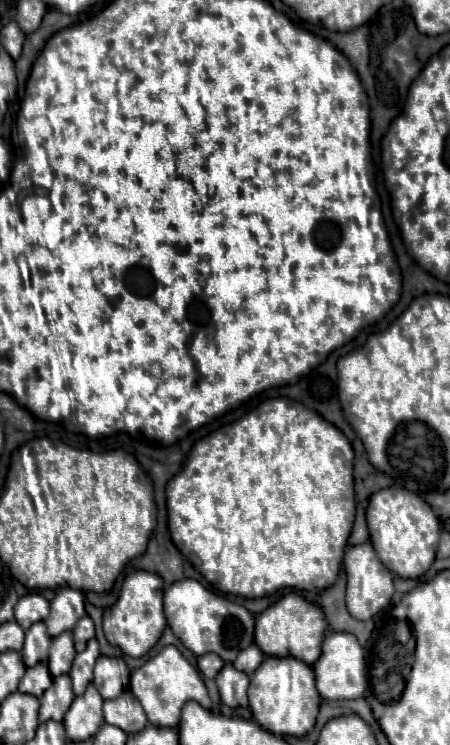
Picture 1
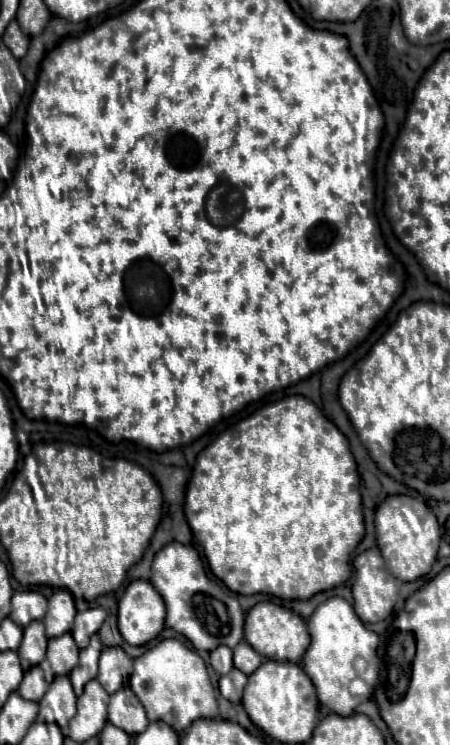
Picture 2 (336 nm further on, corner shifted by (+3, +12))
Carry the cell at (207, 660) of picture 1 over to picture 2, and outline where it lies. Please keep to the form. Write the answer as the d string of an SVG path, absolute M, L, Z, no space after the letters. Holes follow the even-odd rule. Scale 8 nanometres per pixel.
M216 648L210 652L210 666L218 672L218 674L228 674L232 670L232 650L230 648Z

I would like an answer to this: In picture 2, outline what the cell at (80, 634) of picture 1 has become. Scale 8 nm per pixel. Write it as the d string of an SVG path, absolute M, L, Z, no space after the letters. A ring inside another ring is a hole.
M100 606L88 608L88 610L76 614L72 636L74 636L76 644L78 644L78 648L86 648L86 646L88 646L90 636L100 630L104 618L106 618L106 610L100 608Z

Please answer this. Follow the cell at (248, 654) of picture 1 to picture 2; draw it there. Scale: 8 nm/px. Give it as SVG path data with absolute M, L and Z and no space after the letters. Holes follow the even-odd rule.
M242 640L234 648L234 666L244 674L252 674L260 664L262 664L262 656L248 642Z

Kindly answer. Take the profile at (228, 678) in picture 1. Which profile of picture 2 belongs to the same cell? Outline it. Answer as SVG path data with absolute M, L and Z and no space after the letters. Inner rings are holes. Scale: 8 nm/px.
M234 668L232 672L228 672L228 676L222 676L222 678L220 678L218 688L220 688L220 694L222 694L226 700L230 700L230 702L234 702L234 704L240 704L244 684L246 684L246 674L242 674L240 670Z

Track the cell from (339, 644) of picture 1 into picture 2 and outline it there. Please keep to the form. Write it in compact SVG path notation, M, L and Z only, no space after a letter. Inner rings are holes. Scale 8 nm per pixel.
M340 596L328 598L324 604L320 604L314 610L314 614L308 618L308 632L310 632L312 642L304 654L302 666L316 688L318 700L340 716L352 714L354 708L360 704L360 700L350 696L348 684L354 678L362 678L368 684L376 682L378 678L378 658L376 658L378 636L364 628L354 608Z

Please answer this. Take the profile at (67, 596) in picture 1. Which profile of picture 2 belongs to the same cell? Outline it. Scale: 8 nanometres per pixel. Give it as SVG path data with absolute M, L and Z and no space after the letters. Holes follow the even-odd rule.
M56 590L48 600L48 612L44 616L48 638L70 632L74 616L76 616L76 606L72 594L68 590Z

